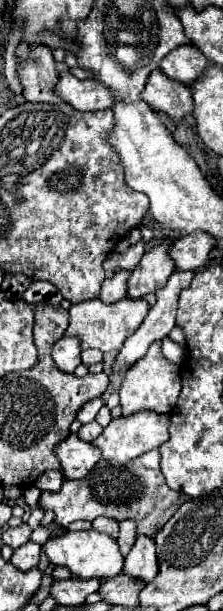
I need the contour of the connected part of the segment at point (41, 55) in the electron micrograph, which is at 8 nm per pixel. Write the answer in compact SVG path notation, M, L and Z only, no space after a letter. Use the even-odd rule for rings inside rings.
M38 46L34 54L28 58L28 64L24 68L18 68L18 74L28 102L48 102L48 104L52 104L54 100L64 102L54 92L58 82L58 72L48 46Z

